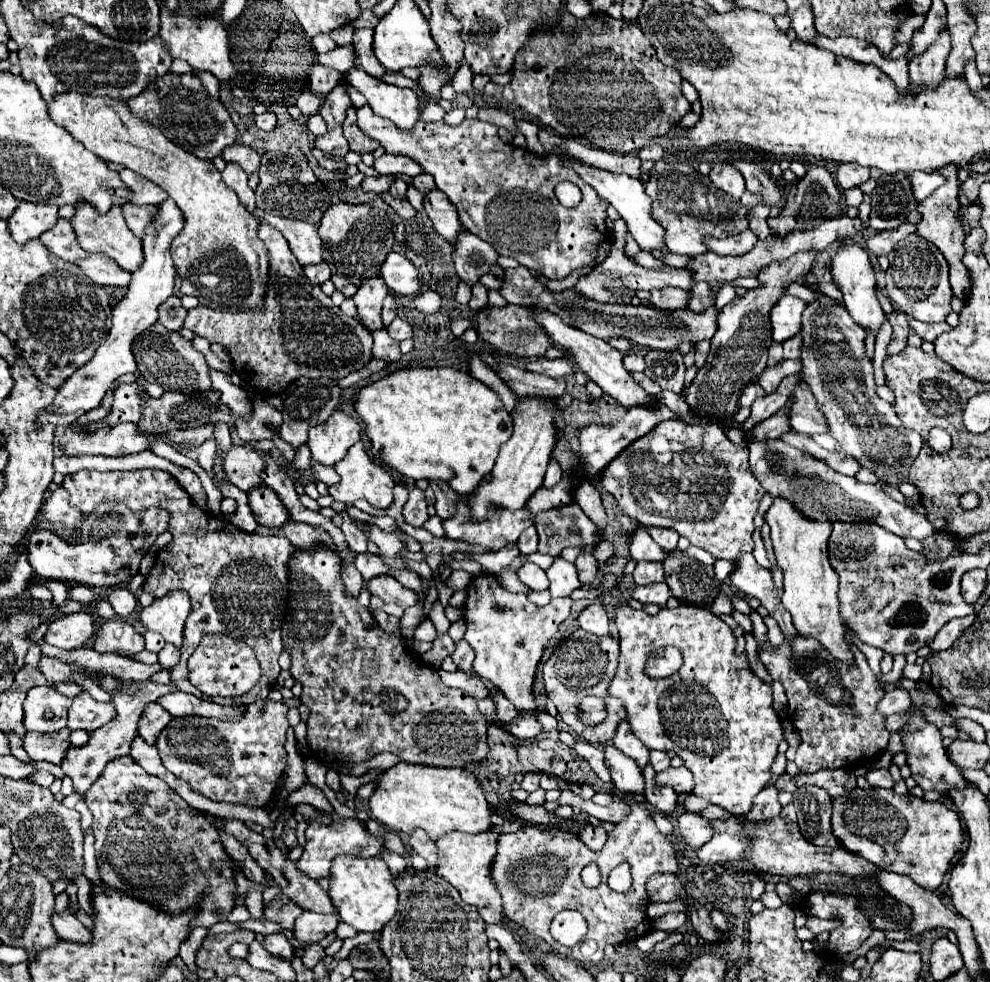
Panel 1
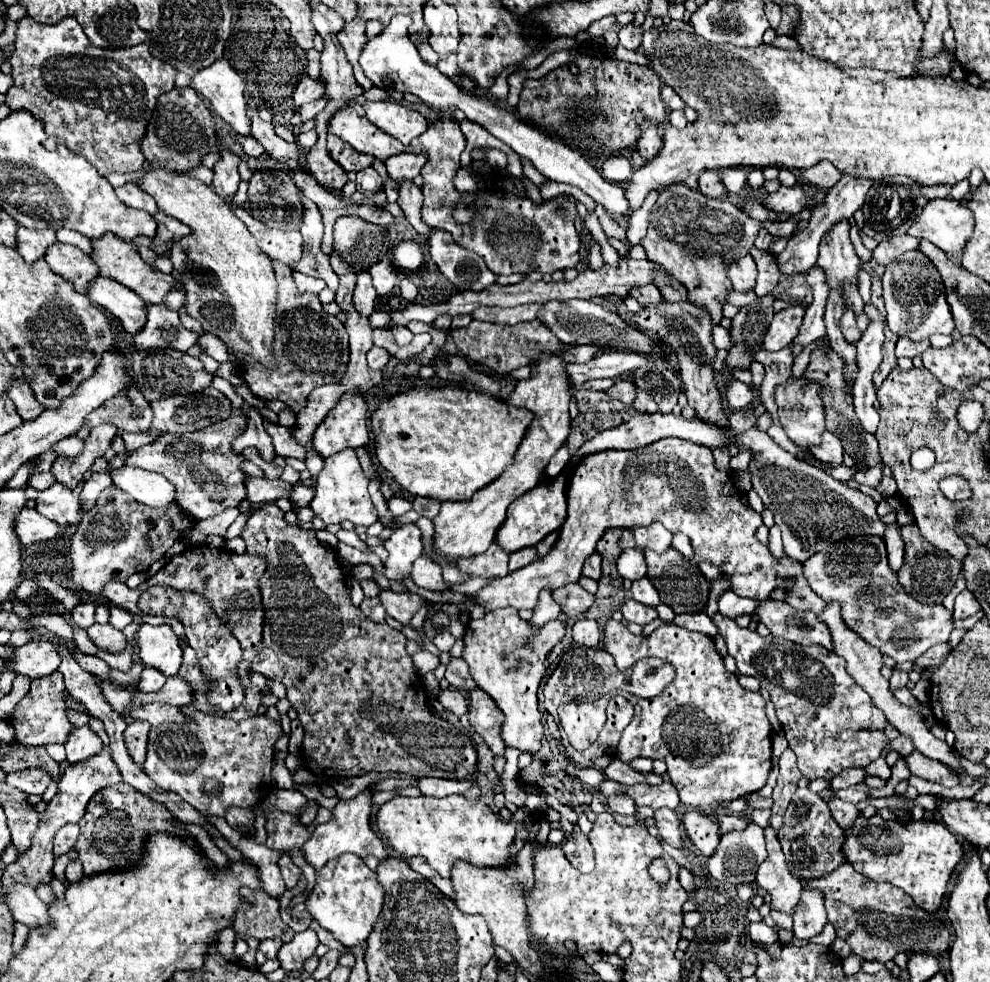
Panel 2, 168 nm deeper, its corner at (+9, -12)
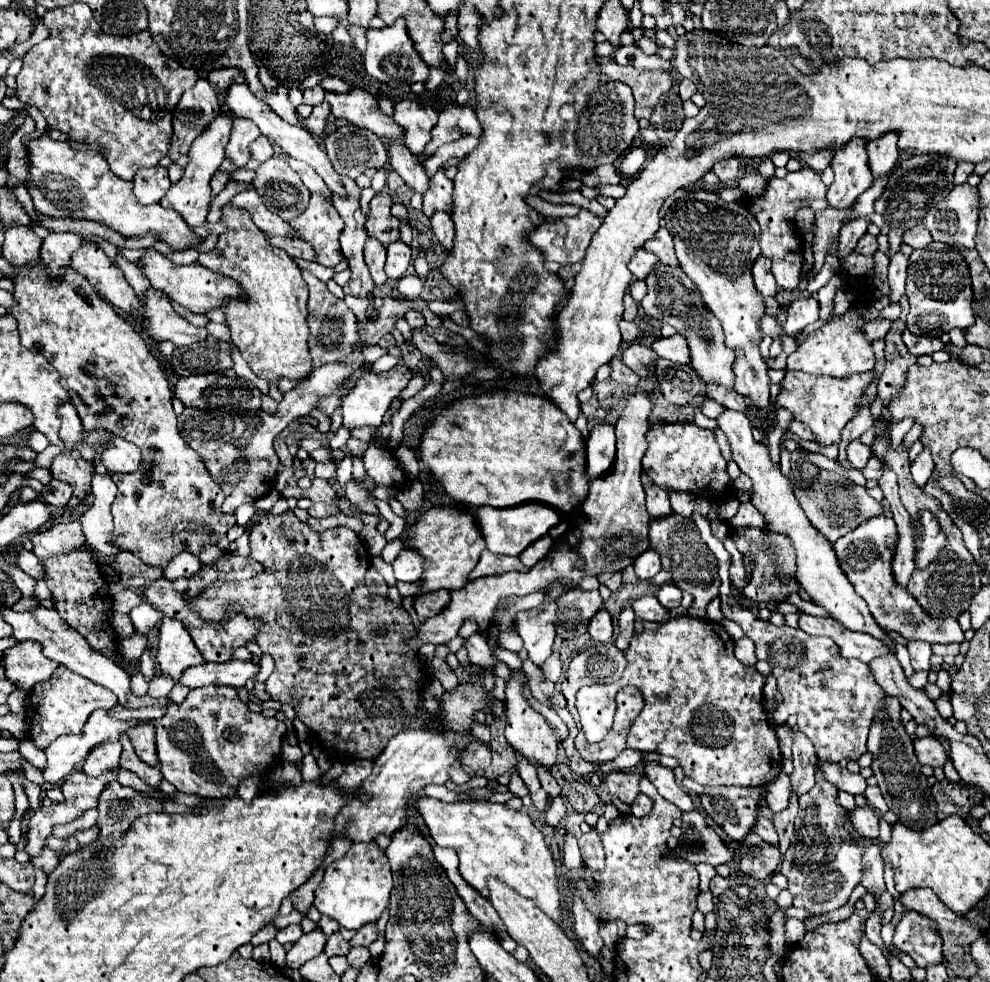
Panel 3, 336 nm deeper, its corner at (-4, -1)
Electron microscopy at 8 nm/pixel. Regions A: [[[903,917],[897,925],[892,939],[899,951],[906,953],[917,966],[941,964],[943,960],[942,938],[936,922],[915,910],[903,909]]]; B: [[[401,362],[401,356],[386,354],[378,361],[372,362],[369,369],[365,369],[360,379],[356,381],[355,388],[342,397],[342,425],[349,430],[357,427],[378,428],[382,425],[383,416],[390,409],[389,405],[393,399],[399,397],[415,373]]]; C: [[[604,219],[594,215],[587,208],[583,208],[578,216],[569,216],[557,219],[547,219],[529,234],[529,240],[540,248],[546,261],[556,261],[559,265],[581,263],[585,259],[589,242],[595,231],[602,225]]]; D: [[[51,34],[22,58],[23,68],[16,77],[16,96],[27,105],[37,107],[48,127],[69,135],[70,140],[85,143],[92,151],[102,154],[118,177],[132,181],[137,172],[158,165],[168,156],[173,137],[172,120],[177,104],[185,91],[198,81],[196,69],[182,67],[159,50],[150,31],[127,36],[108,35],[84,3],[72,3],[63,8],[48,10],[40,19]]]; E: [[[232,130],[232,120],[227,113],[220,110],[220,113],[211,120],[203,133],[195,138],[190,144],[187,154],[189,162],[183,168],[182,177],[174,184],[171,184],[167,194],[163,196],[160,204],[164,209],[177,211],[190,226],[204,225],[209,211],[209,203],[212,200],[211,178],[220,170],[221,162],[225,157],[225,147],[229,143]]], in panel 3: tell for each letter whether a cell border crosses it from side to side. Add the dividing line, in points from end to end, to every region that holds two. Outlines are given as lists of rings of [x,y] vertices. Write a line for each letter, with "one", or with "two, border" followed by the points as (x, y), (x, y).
A: one
B: two, border (400, 363), (387, 370), (368, 369)
C: one
D: one
E: one

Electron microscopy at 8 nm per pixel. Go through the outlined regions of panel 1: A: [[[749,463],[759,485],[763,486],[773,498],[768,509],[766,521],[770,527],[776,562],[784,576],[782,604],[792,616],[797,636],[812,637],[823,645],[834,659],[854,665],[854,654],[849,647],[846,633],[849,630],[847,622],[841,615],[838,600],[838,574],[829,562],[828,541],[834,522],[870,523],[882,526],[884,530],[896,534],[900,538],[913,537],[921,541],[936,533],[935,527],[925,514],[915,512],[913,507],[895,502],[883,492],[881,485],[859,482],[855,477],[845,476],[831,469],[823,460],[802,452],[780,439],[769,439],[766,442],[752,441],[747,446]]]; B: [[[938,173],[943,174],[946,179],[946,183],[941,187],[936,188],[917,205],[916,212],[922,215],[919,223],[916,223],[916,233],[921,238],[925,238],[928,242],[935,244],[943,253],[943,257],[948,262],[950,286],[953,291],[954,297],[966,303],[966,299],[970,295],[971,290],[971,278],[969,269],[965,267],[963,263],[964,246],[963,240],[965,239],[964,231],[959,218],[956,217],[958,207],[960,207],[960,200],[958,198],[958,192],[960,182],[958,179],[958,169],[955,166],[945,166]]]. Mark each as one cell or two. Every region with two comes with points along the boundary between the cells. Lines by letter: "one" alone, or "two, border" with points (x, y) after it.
A: two, border (773, 497), (784, 497), (800, 513), (810, 519), (832, 522)
B: one

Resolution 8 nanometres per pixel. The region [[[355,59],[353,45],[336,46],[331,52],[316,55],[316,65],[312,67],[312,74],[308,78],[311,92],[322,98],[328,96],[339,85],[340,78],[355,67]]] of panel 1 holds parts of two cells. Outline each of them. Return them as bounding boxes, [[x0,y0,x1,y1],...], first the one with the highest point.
[[316,45,357,76],[308,65,342,97]]

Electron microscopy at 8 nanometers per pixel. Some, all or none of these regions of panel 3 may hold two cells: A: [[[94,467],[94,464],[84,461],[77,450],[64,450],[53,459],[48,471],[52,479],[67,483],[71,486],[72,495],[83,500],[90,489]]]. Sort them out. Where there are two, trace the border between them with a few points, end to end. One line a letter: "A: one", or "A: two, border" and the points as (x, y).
A: one

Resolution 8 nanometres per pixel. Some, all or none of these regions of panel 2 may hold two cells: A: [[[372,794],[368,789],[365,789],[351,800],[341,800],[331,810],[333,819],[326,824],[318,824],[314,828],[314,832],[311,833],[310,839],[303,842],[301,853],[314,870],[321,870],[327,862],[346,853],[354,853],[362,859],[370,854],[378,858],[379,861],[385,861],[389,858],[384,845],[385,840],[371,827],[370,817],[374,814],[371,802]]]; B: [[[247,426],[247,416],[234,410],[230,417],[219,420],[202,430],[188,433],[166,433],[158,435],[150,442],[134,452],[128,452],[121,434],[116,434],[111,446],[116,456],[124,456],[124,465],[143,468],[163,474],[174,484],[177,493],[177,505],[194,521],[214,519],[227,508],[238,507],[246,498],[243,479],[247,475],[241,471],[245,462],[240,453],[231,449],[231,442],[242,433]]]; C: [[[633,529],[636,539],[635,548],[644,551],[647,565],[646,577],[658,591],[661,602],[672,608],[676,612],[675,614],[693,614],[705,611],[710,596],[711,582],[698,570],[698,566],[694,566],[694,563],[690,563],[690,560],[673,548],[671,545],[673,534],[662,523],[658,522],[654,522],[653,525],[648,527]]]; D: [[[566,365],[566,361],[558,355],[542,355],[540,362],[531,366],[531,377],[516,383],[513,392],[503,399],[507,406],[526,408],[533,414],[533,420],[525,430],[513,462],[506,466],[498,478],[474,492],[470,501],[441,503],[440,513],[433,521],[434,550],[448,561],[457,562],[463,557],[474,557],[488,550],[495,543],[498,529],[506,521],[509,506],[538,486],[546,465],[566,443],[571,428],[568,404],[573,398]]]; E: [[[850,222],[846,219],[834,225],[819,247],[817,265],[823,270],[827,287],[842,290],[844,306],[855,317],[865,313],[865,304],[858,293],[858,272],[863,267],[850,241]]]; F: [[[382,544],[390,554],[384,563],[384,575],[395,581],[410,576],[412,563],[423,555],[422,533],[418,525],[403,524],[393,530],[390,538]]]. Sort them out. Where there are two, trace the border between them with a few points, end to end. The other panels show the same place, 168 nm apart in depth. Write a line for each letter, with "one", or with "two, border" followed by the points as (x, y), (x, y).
A: one
B: one
C: two, border (671, 545), (662, 553), (644, 551)
D: one
E: one
F: one

